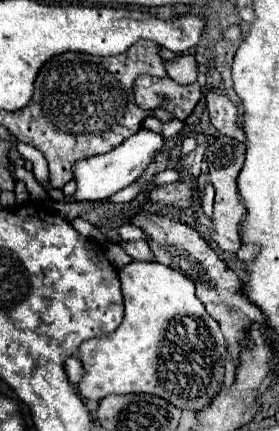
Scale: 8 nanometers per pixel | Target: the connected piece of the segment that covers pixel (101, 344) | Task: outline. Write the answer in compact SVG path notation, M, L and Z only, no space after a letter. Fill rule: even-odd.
M130 262L118 270L124 296L124 320L112 334L90 338L80 346L80 362L84 376L78 384L80 396L88 400L102 400L108 394L156 394L178 408L202 410L220 392L224 380L224 366L228 358L226 340L218 322L204 310L196 298L194 284L180 272L158 262Z

